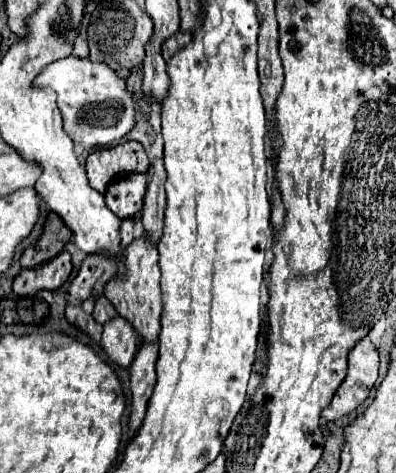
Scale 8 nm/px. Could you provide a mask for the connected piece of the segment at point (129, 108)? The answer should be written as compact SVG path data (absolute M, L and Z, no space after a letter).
M87 57L59 59L43 69L35 79L39 87L51 87L57 93L57 105L63 115L63 129L83 149L115 145L135 125L135 99L127 89L127 77L119 77L109 65L89 61Z

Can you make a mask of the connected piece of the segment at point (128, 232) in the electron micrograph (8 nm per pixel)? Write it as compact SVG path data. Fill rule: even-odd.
M125 219L121 223L121 247L125 249L131 241L133 241L133 227L135 227L135 219Z

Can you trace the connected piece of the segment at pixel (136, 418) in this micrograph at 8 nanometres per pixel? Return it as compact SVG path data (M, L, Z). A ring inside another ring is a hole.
M159 345L139 347L129 373L131 373L131 413L129 413L129 437L137 433L143 423L147 401L155 387L155 363Z

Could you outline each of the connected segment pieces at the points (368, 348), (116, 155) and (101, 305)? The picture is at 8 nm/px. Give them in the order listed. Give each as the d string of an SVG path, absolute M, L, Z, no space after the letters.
M363 337L349 351L347 361L349 361L347 377L339 385L329 407L325 407L321 413L323 419L327 419L327 421L335 421L335 419L341 419L341 417L353 413L367 399L371 387L377 381L379 353L369 337Z
M125 141L117 147L99 149L87 157L87 177L91 187L99 193L105 193L107 185L115 179L131 173L147 173L149 167L149 157L137 141Z
M99 299L99 301L95 301L95 311L93 311L93 319L97 321L97 323L101 323L101 325L105 325L111 317L115 317L117 315L117 311L115 311L115 307L107 301L107 299Z

